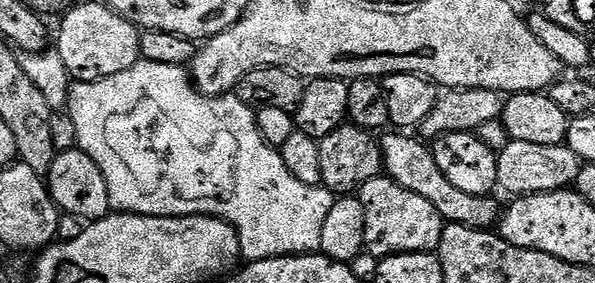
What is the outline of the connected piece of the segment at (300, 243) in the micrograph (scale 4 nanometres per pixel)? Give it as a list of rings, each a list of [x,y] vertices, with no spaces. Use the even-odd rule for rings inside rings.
[[[141,61],[122,73],[114,73],[114,77],[106,77],[89,83],[73,82],[68,89],[66,113],[74,121],[76,147],[90,157],[94,157],[98,169],[102,169],[102,177],[106,177],[106,189],[110,193],[110,205],[113,212],[130,215],[161,215],[162,217],[209,215],[215,219],[221,219],[235,229],[240,242],[240,254],[248,261],[276,259],[280,255],[319,252],[322,241],[322,221],[326,221],[326,213],[330,213],[334,202],[332,192],[327,191],[323,185],[318,187],[302,185],[302,181],[298,181],[298,177],[294,177],[294,173],[290,173],[290,169],[286,169],[279,150],[269,147],[268,142],[262,137],[256,124],[256,111],[247,107],[236,94],[203,95],[196,90],[189,72],[185,68],[174,65],[158,65],[154,61]]]

